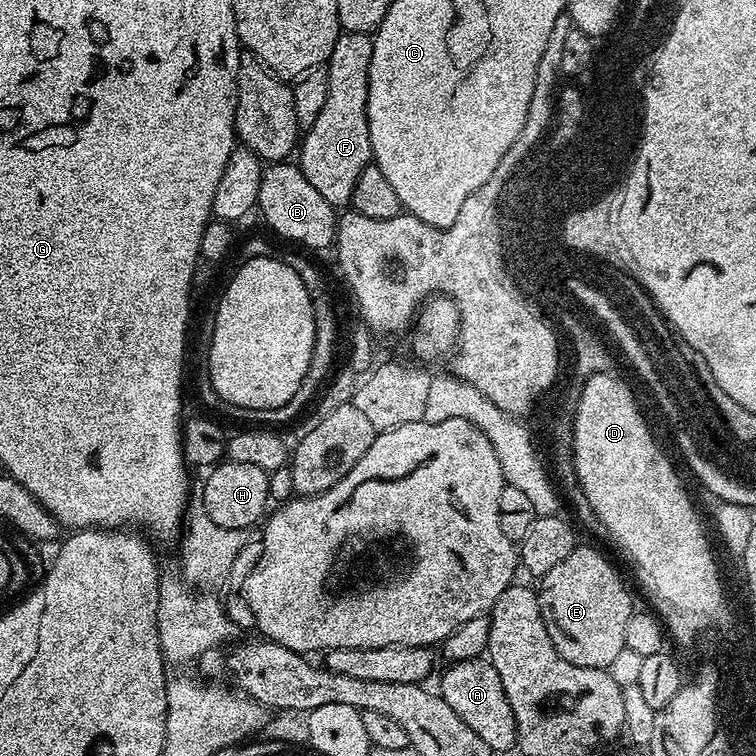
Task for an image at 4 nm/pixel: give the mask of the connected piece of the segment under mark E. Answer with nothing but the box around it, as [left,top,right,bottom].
[538,547,634,670]

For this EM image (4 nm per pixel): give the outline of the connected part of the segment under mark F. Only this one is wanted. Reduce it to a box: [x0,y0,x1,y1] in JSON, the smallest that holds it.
[298,31,373,206]

